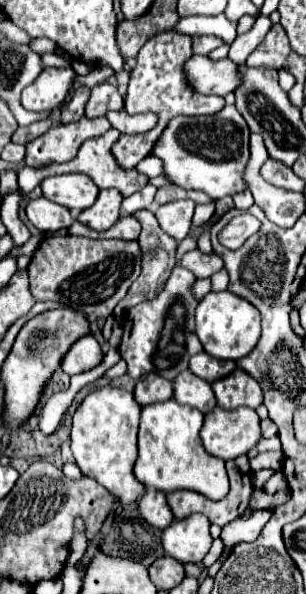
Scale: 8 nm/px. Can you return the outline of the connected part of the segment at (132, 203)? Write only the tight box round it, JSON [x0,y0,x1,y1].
[122,186,156,214]

